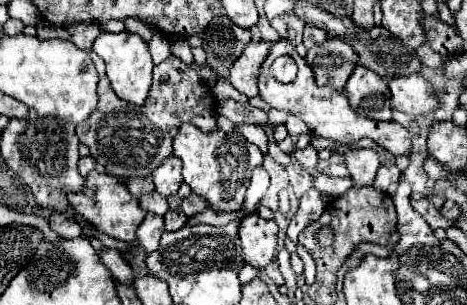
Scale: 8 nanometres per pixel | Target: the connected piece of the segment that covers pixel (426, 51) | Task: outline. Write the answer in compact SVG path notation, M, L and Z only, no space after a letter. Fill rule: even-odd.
M427 44L418 47L415 52L420 61L431 68L438 68L442 65L443 57L432 50Z

